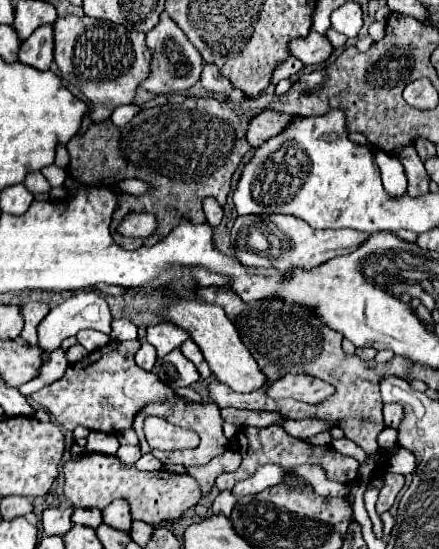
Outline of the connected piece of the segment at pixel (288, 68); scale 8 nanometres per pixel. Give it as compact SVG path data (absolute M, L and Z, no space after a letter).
M290 56L286 62L282 62L280 68L274 70L274 76L272 76L272 84L278 84L282 78L290 78L294 76L296 72L300 72L304 68L304 64L300 60L296 60L294 56Z

